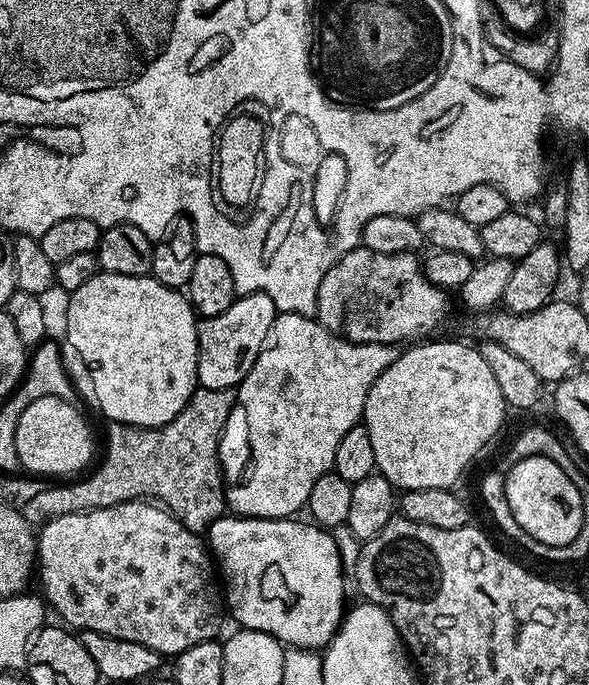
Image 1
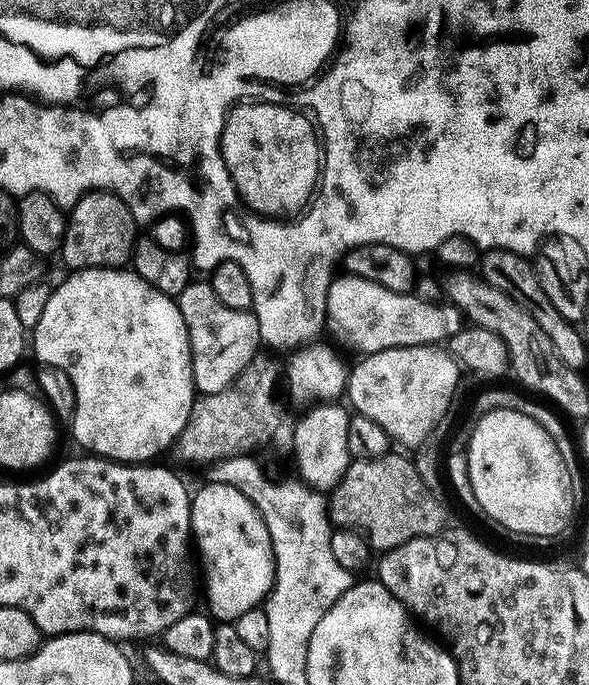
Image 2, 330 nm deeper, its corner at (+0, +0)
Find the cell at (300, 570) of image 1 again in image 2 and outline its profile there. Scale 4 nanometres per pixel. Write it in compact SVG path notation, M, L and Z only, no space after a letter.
M205 483L205 488L195 489L192 496L192 536L198 560L204 563L202 568L202 588L208 591L208 608L217 621L234 622L246 610L258 608L268 599L272 584L276 581L276 559L272 553L270 530L266 530L266 522L262 514L242 494L242 490L234 490L229 484Z

